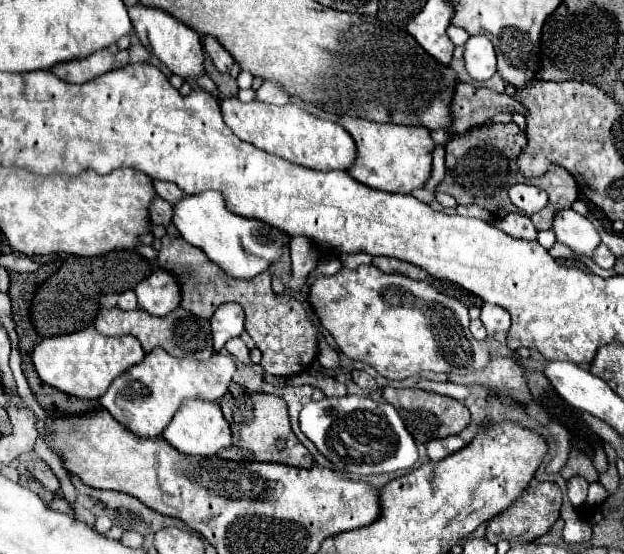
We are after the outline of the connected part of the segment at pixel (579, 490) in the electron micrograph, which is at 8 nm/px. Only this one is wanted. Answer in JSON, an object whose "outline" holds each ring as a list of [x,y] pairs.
{"outline":[[[579,476],[571,478],[571,482],[567,482],[567,496],[569,496],[569,500],[571,500],[571,504],[575,508],[579,508],[579,506],[585,504],[585,500],[587,500],[587,488],[589,488],[587,480],[583,480]]]}

